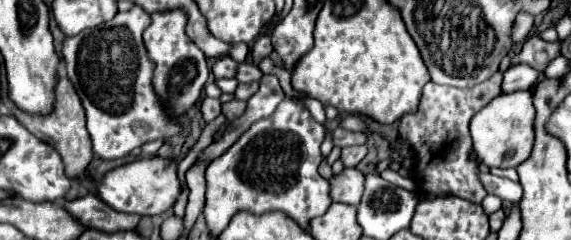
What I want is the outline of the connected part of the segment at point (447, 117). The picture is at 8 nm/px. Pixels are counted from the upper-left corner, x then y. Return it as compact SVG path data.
M495 72L489 80L479 86L459 90L451 86L439 86L429 82L423 88L419 110L415 114L405 114L399 120L399 138L409 142L415 152L415 184L421 194L453 194L479 204L487 192L479 180L477 162L469 158L473 148L469 136L469 122L485 104L501 94L503 72Z

